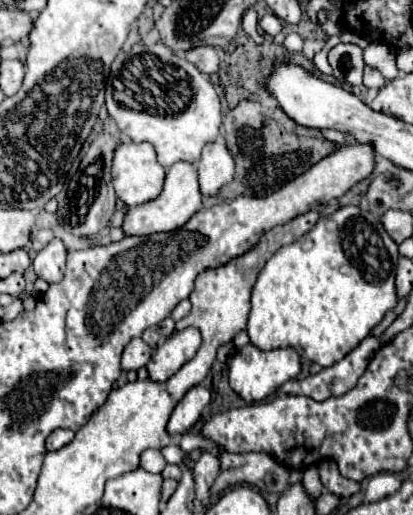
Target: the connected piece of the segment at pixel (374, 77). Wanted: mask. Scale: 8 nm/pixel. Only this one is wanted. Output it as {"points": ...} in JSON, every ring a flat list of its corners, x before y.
{"points":[[365,67,365,75,363,75,363,85,367,87,383,87,383,77,377,69,373,67]]}

